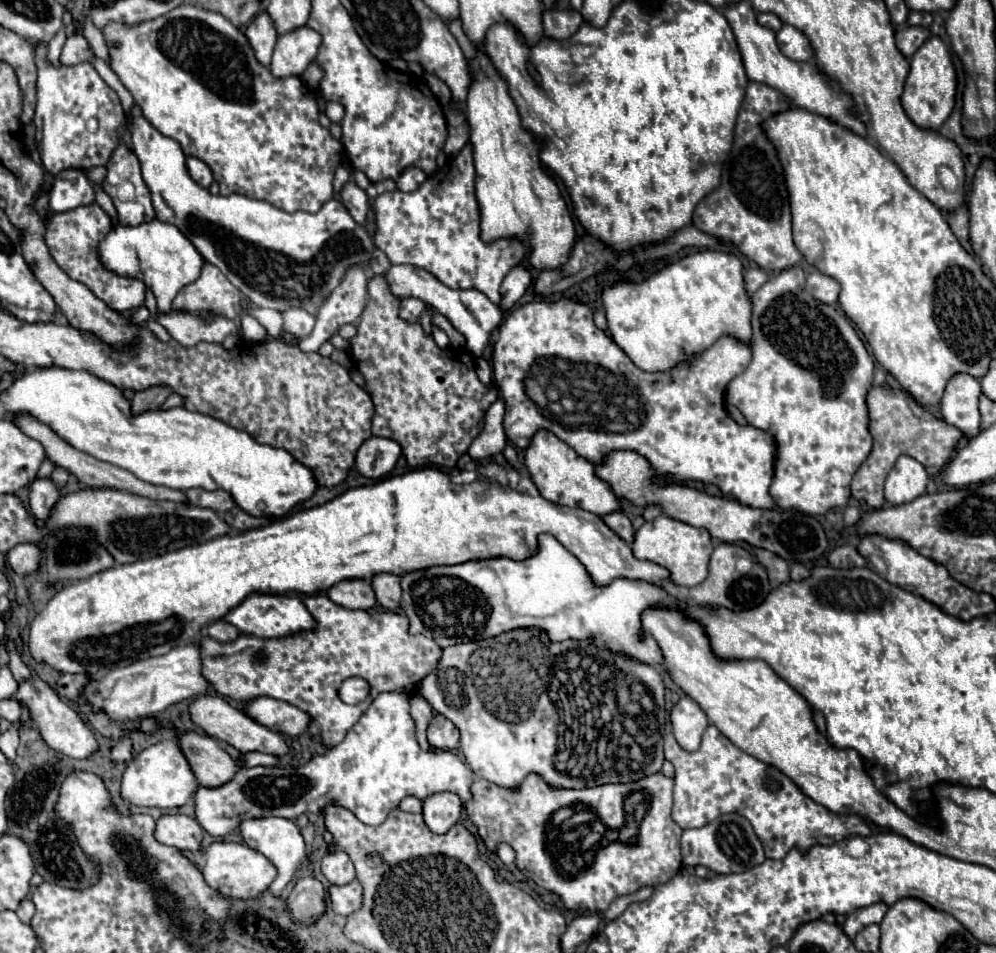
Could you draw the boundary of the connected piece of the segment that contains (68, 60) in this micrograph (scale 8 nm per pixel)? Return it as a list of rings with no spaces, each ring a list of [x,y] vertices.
[[[72,35],[66,39],[62,53],[60,53],[60,63],[62,65],[76,65],[82,61],[92,61],[94,53],[88,47],[88,41],[82,35]]]

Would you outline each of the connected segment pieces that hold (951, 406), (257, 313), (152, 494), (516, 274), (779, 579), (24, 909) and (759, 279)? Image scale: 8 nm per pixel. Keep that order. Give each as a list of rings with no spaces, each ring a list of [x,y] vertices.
[[[958,373],[946,385],[940,413],[944,421],[958,427],[966,439],[972,439],[980,433],[980,413],[978,413],[978,397],[980,397],[980,381]]]
[[[250,309],[250,315],[256,317],[266,329],[270,337],[278,337],[278,333],[282,331],[282,315],[276,309]]]
[[[18,413],[18,415],[14,415],[14,417],[12,417],[12,423],[14,423],[22,433],[26,433],[28,437],[32,437],[32,439],[36,439],[36,441],[42,443],[42,447],[46,449],[46,455],[48,455],[48,459],[50,459],[52,465],[62,467],[62,469],[66,469],[68,473],[76,475],[78,481],[80,481],[82,485],[86,485],[86,487],[92,487],[92,489],[102,489],[102,487],[122,489],[122,491],[128,491],[128,493],[134,493],[134,495],[142,495],[142,497],[150,497],[150,499],[158,499],[158,501],[162,501],[162,499],[168,499],[168,501],[186,501],[184,491],[176,491],[176,489],[168,489],[168,487],[160,487],[160,485],[150,485],[150,483],[146,483],[146,481],[134,477],[130,471],[126,471],[126,469],[122,469],[122,467],[116,467],[116,465],[112,465],[112,463],[104,463],[104,461],[100,461],[100,459],[96,459],[96,457],[92,457],[92,455],[88,455],[88,453],[82,453],[82,451],[74,449],[70,443],[66,443],[64,439],[60,439],[46,423],[34,419],[34,417],[28,415],[28,413]]]
[[[516,265],[502,281],[500,293],[502,293],[502,303],[500,309],[506,311],[510,309],[518,299],[524,297],[524,293],[528,291],[528,287],[532,285],[532,275],[528,271],[528,267],[524,265]]]
[[[754,549],[754,553],[756,553],[758,561],[766,567],[772,587],[780,587],[780,585],[790,581],[790,567],[788,567],[788,563],[784,559],[780,559],[774,553],[764,551],[764,549]]]
[[[24,899],[20,905],[18,905],[18,909],[16,909],[16,915],[20,917],[20,921],[22,923],[30,923],[30,919],[32,919],[32,915],[34,915],[34,903],[30,901],[30,899]]]
[[[748,269],[746,273],[744,273],[744,285],[746,285],[746,291],[748,291],[748,295],[752,295],[754,291],[758,291],[760,287],[762,287],[762,283],[766,283],[766,273],[762,271],[762,269]]]

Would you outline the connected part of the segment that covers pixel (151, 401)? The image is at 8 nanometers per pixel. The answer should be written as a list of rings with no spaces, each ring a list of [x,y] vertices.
[[[150,387],[146,391],[140,391],[132,397],[130,401],[130,411],[132,415],[138,415],[138,413],[144,413],[144,411],[154,411],[158,409],[166,397],[170,395],[172,391],[168,387]]]

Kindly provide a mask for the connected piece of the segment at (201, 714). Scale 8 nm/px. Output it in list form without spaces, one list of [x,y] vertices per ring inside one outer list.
[[[202,695],[202,697],[196,697],[192,703],[190,703],[190,715],[192,715],[192,721],[202,727],[210,737],[218,739],[218,741],[226,741],[230,743],[232,747],[240,749],[242,753],[250,753],[250,751],[260,751],[260,753],[270,753],[270,755],[286,755],[288,753],[288,745],[284,741],[284,737],[260,723],[256,723],[254,719],[250,719],[248,715],[244,715],[242,711],[238,711],[236,707],[228,705],[224,699],[216,697],[216,695]]]

